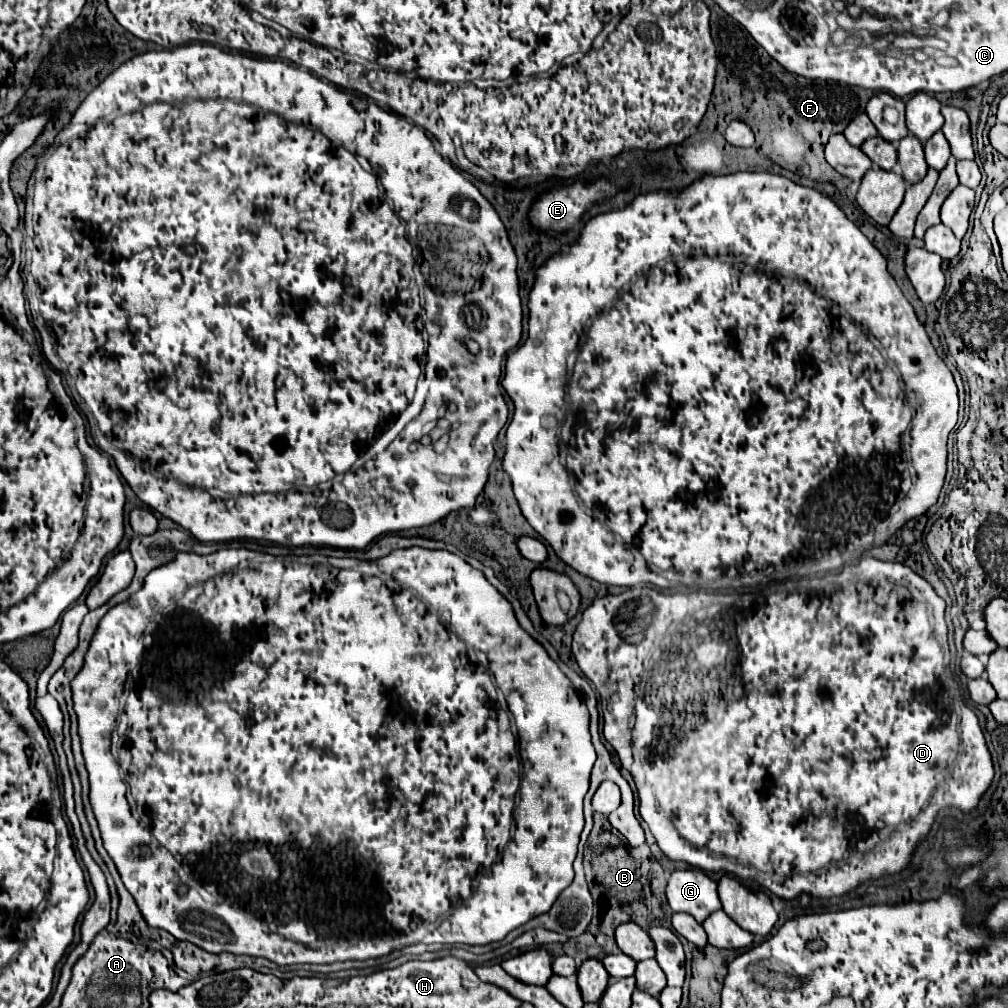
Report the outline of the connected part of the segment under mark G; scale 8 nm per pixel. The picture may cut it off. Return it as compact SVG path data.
M676 870L672 872L666 898L672 912L686 912L696 922L704 922L712 912L720 910L718 884L710 880L702 870Z

